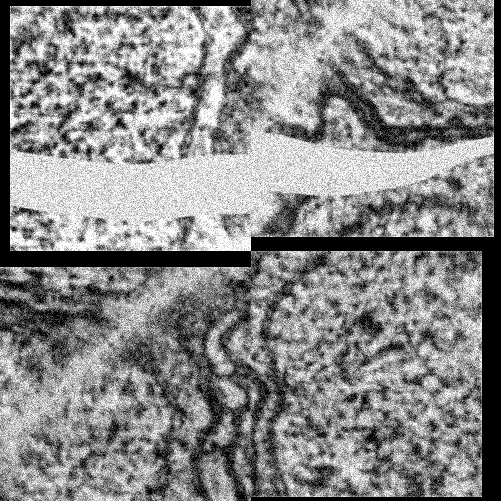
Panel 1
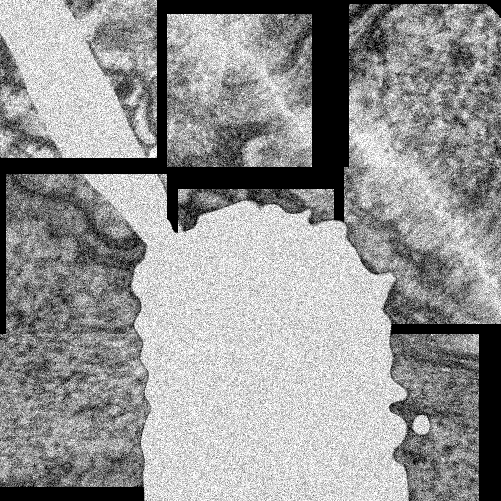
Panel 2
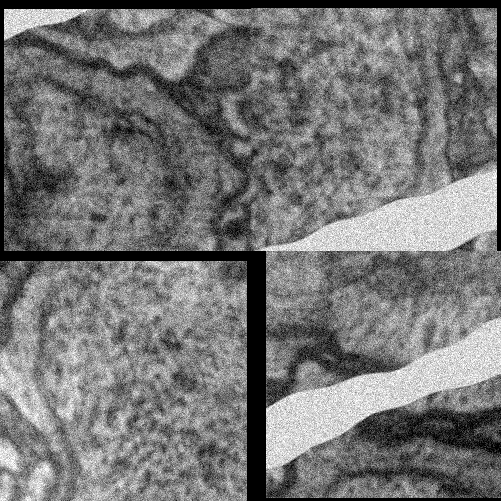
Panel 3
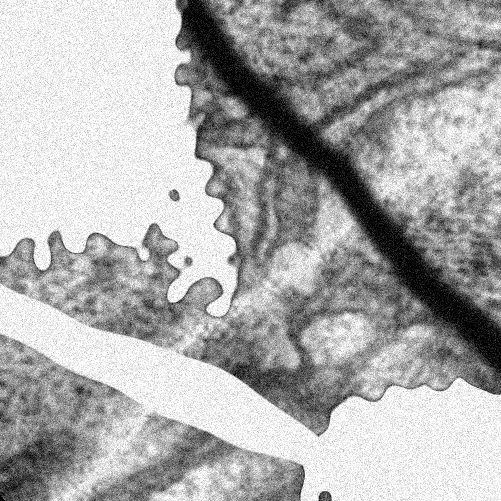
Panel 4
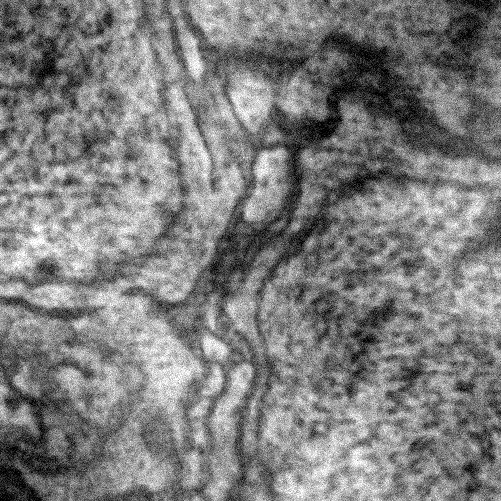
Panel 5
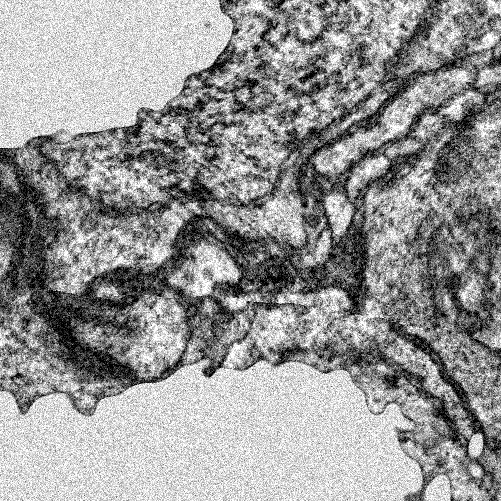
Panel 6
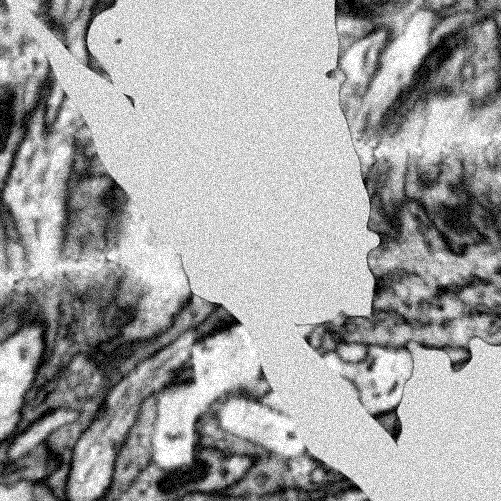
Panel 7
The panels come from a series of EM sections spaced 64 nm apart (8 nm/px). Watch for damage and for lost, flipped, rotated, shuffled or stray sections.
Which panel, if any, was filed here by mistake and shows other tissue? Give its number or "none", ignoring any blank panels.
7

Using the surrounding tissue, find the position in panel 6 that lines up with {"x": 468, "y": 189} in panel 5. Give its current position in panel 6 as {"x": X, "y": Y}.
{"x": 55, "y": 161}

